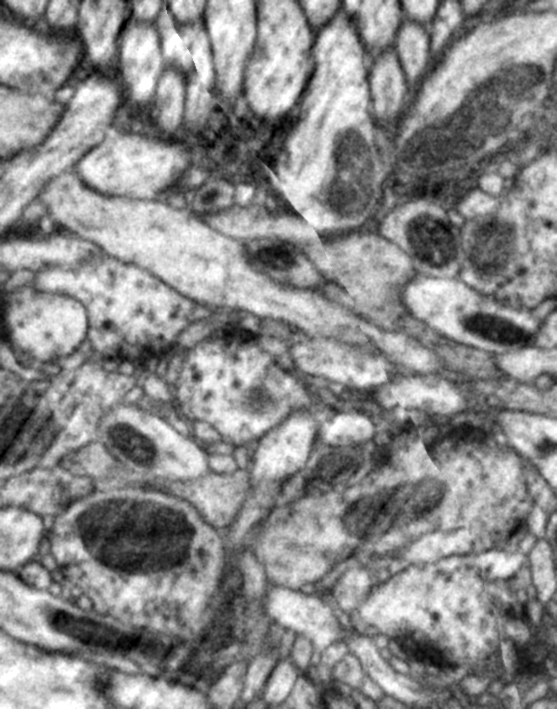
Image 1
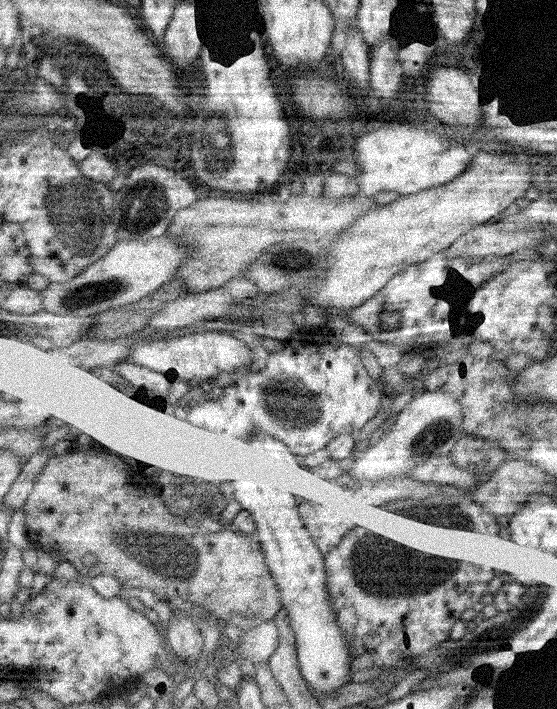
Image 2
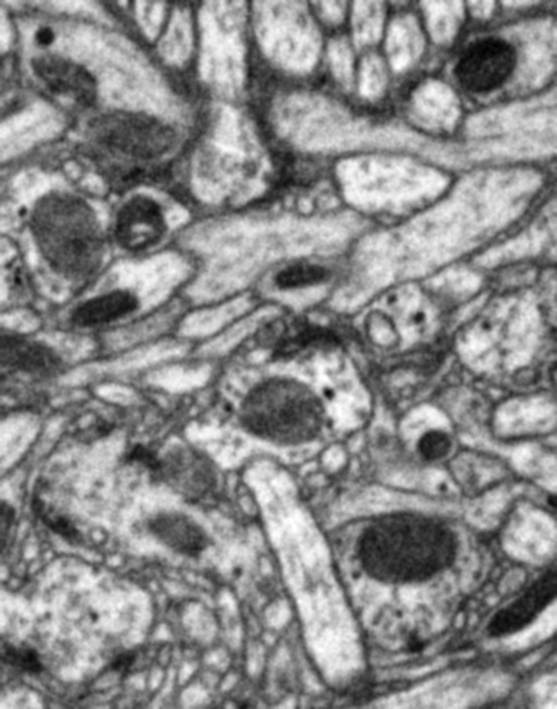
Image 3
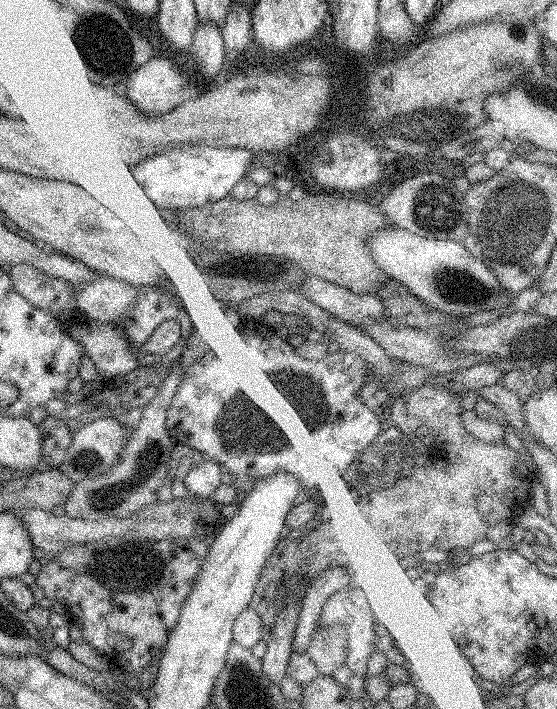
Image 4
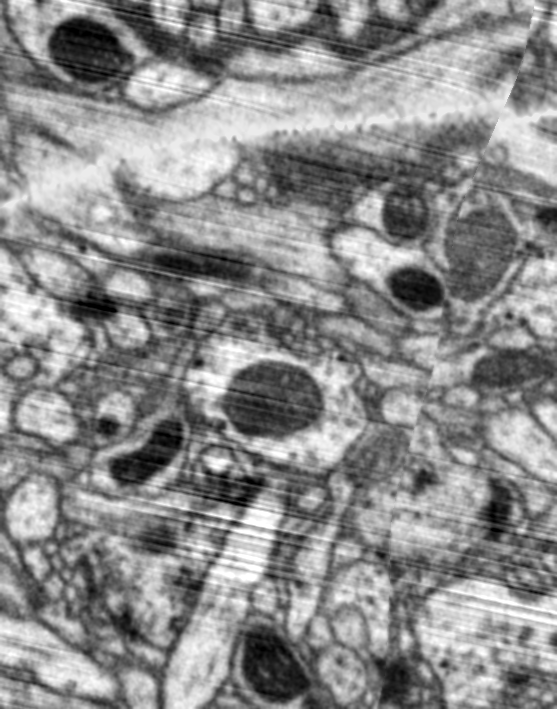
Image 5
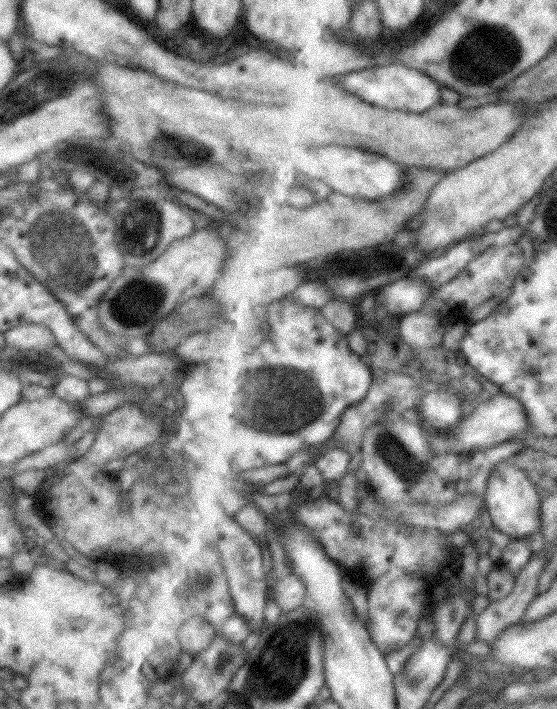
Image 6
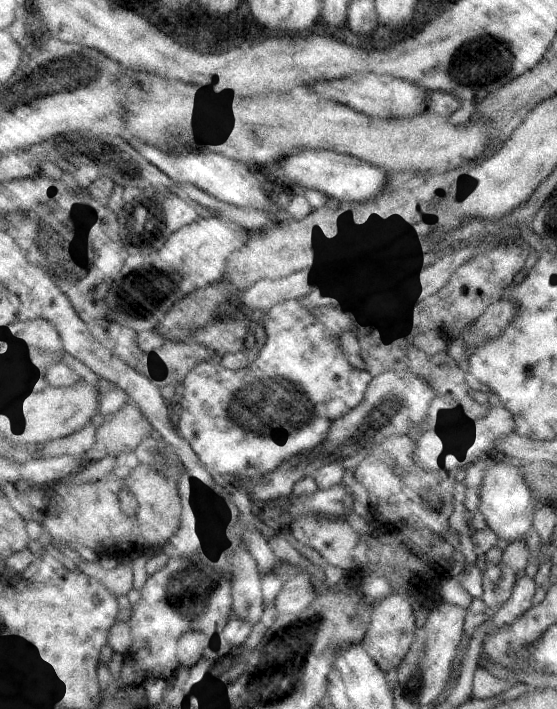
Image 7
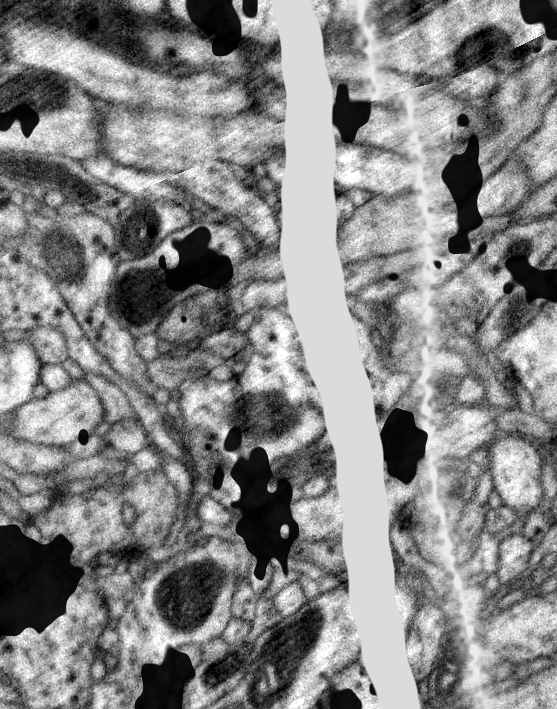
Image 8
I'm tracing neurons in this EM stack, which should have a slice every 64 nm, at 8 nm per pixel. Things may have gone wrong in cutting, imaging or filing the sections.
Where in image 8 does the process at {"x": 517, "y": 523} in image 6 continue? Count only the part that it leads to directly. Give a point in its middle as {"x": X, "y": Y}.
{"x": 515, "y": 467}

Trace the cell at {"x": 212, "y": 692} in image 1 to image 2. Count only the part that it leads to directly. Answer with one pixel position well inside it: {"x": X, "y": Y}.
{"x": 283, "y": 663}

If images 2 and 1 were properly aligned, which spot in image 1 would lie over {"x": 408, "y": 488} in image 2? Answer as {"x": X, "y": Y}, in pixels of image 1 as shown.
{"x": 145, "y": 483}

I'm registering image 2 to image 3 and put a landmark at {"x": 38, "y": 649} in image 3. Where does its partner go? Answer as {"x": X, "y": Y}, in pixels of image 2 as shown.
{"x": 29, "y": 672}

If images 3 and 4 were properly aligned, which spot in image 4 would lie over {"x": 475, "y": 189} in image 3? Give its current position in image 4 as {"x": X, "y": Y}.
{"x": 64, "y": 200}

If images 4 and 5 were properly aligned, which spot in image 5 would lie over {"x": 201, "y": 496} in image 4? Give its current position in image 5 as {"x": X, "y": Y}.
{"x": 216, "y": 472}

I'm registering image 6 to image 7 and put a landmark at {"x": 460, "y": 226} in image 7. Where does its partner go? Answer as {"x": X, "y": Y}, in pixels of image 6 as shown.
{"x": 463, "y": 218}

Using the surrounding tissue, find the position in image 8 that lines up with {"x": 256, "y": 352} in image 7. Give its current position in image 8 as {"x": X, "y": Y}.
{"x": 245, "y": 360}

